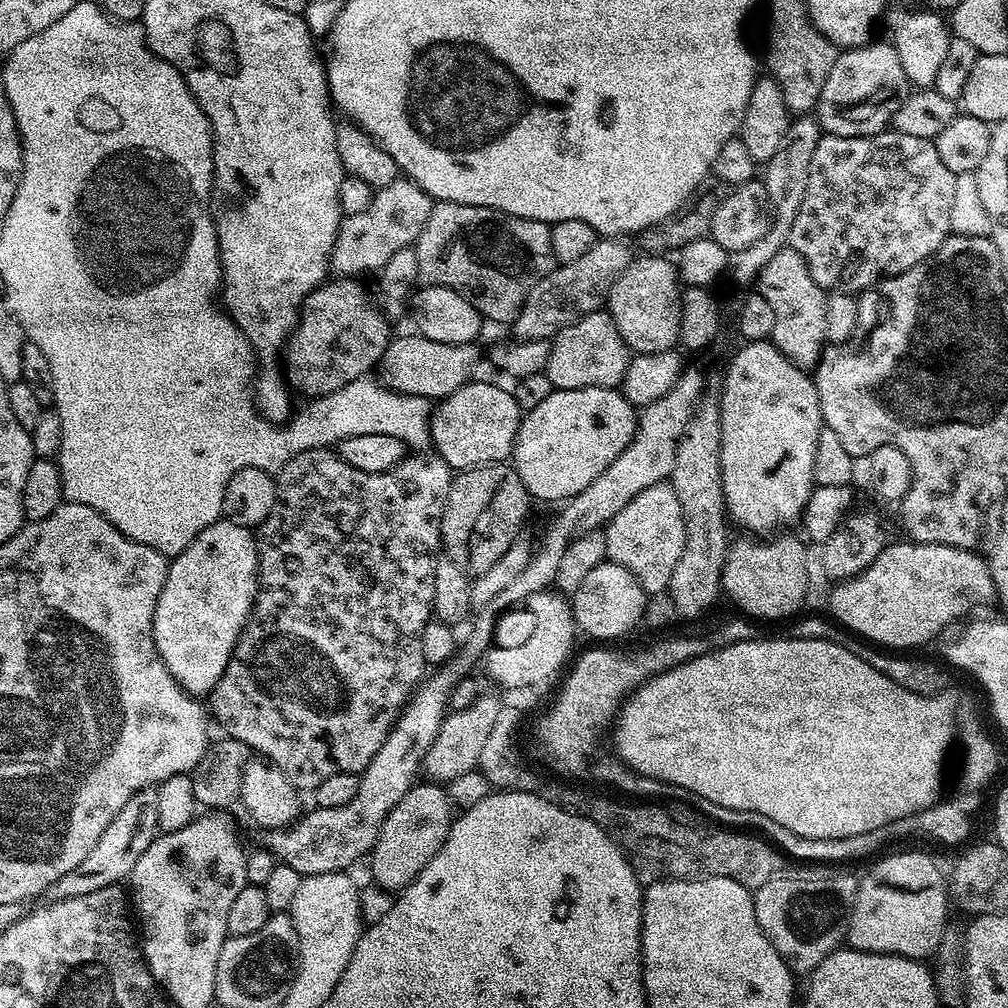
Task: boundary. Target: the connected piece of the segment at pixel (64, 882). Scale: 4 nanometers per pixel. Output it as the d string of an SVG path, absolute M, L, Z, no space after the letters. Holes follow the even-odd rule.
M155 787L144 788L136 792L114 818L110 818L110 826L102 830L102 838L94 842L94 850L86 854L86 859L80 865L74 866L70 874L62 874L58 882L54 882L48 888L46 893L49 901L65 900L74 898L78 894L94 894L94 890L102 890L119 885L131 877L134 866L138 858L154 842L160 832L158 826L158 794ZM124 880L124 881L120 881Z

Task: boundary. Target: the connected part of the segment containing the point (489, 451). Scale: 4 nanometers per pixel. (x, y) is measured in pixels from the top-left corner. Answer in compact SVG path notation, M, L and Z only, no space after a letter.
M478 379L441 399L432 414L432 448L453 470L507 461L516 446L522 413L515 395Z

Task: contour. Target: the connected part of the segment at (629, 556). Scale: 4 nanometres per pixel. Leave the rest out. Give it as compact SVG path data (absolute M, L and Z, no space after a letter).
M655 484L650 490L642 490L638 498L630 498L618 514L603 529L606 538L606 557L611 563L626 566L634 578L649 594L668 592L668 584L678 558L686 545L686 530L683 524L682 509L671 484Z

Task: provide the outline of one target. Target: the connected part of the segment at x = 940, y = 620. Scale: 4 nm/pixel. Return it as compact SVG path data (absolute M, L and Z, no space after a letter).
M885 543L882 554L874 558L865 572L859 572L850 580L841 580L833 587L836 589L828 596L828 608L832 611L833 621L873 645L888 650L908 650L904 648L916 648L919 644L930 643L955 620L963 621L964 614L971 608L980 608L983 604L996 600L996 587L988 569L988 561L980 552L937 544L903 543Z

